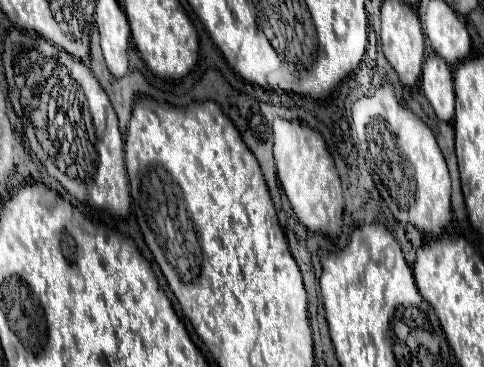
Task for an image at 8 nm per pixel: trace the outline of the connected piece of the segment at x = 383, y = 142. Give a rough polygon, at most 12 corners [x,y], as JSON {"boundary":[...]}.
{"boundary":[[391,82],[353,104],[393,216],[439,236],[451,178]]}

